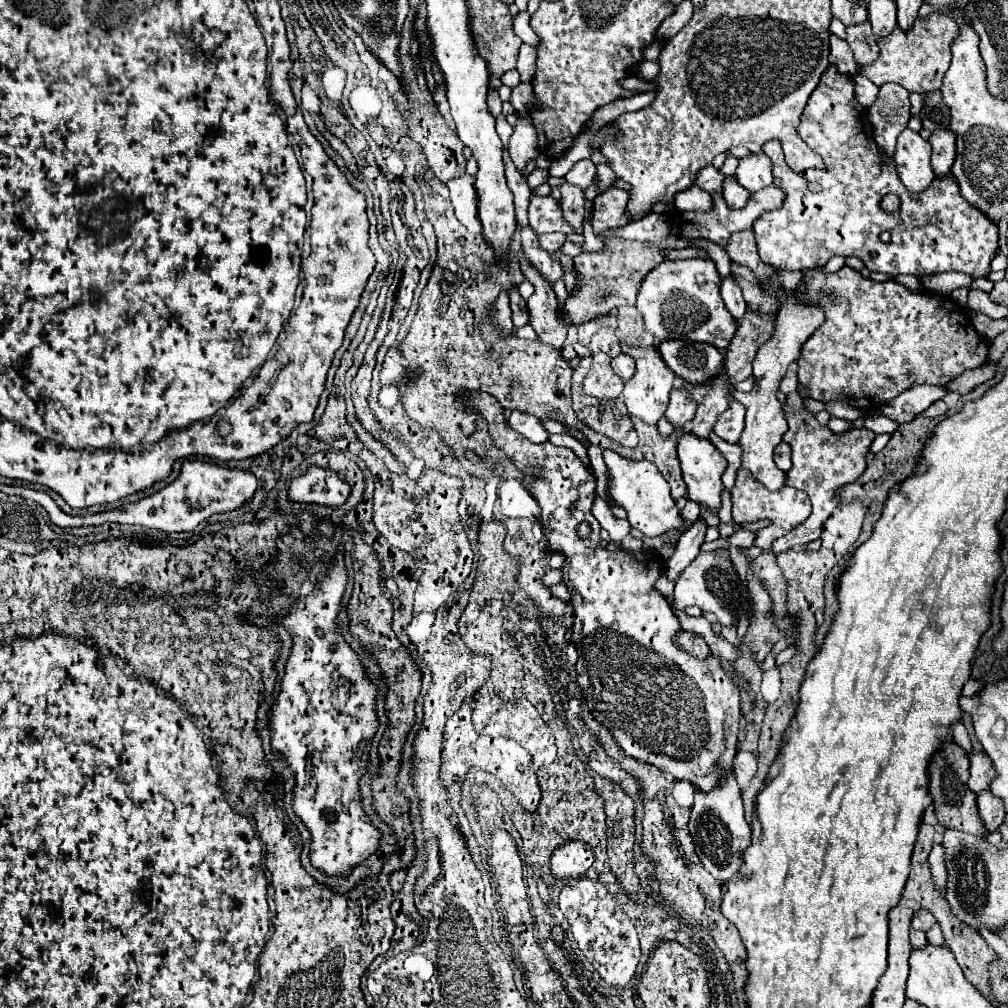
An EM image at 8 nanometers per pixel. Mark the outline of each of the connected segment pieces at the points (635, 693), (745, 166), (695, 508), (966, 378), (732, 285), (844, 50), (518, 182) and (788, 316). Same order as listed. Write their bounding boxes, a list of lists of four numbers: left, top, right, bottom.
[[459,391,741,793],[735,151,773,193],[681,499,701,521],[945,363,997,395],[721,275,745,319],[829,35,857,75],[505,153,531,227],[733,293,825,491]]

